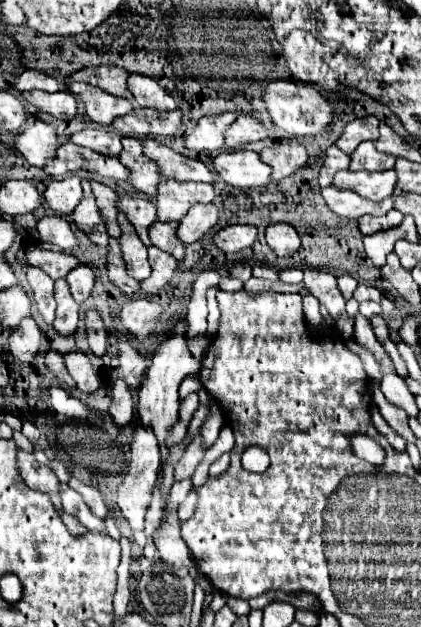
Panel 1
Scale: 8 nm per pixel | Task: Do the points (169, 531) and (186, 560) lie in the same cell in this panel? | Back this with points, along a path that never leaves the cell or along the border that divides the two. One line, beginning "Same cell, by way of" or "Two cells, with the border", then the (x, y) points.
Same cell, by way of (171, 546)

